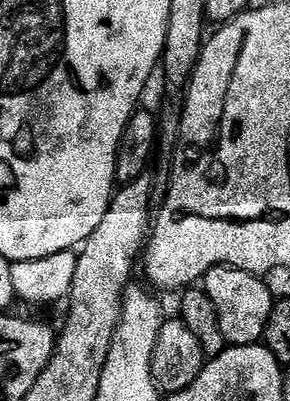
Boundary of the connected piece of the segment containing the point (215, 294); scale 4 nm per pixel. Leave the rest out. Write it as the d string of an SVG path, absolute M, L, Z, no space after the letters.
M215 266L202 279L202 289L208 293L214 304L214 312L218 312L218 328L222 328L222 336L228 346L255 346L261 341L266 332L266 320L270 320L270 312L274 295L267 286L265 279L259 274L251 274L242 268L233 266Z

